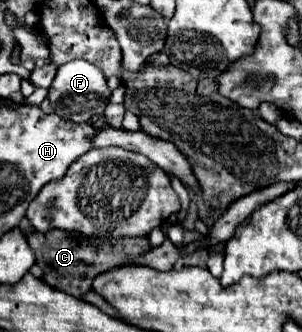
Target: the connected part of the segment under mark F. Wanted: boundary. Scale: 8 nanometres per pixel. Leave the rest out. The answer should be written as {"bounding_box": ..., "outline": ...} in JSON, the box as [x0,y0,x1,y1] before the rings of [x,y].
{"bounding_box":[47,61,111,123],"outline":[[[69,61],[57,69],[57,75],[49,87],[47,99],[55,107],[55,113],[73,123],[89,123],[93,115],[101,115],[109,103],[111,91],[107,89],[105,75],[87,61]]]}

